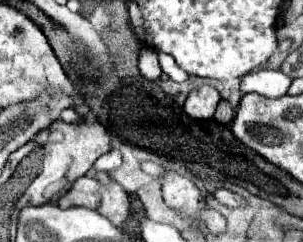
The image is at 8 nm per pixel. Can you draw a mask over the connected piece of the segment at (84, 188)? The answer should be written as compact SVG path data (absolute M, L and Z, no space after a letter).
M81 176L71 190L59 198L61 208L85 206L97 210L101 216L111 220L115 226L121 226L129 218L129 196L115 182L109 188L103 188L95 178Z

